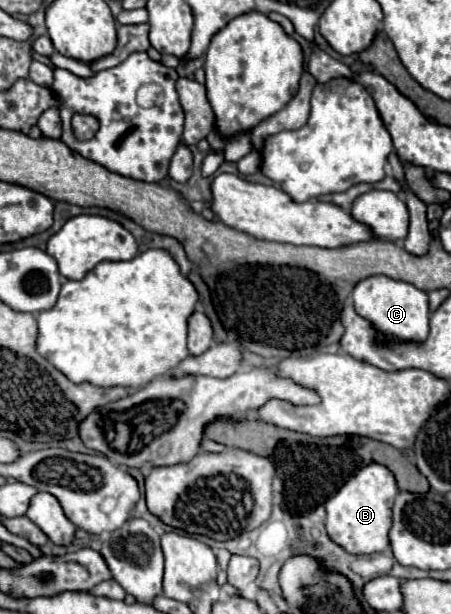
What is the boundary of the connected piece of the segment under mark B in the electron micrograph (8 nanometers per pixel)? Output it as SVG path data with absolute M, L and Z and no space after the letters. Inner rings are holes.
M379 463L363 467L357 475L347 481L329 501L327 501L327 533L329 537L347 549L349 553L381 553L389 549L389 529L391 529L391 509L395 495L399 493L393 473Z

